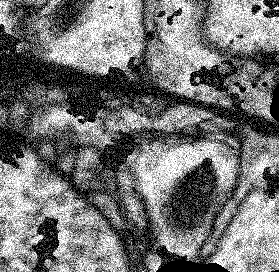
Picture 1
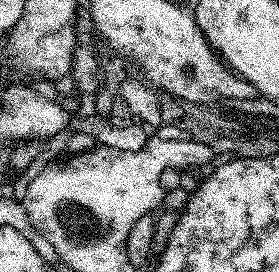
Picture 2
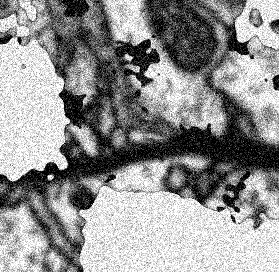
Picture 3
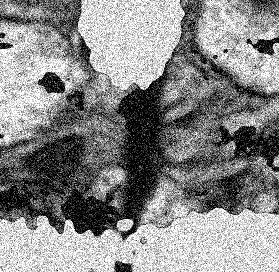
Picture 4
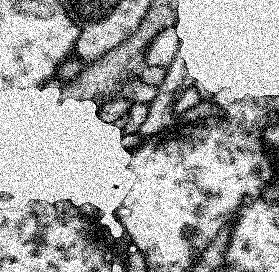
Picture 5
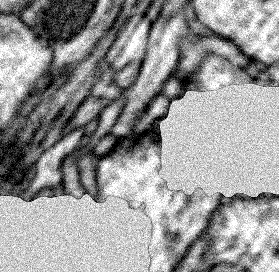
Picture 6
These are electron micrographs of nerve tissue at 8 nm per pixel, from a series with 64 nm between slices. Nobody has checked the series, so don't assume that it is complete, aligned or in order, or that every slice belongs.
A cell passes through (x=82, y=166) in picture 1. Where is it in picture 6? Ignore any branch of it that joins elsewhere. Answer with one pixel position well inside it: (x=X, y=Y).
(x=89, y=163)

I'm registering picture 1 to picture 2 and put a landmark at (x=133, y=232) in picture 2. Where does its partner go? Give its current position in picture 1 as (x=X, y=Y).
(x=143, y=213)

